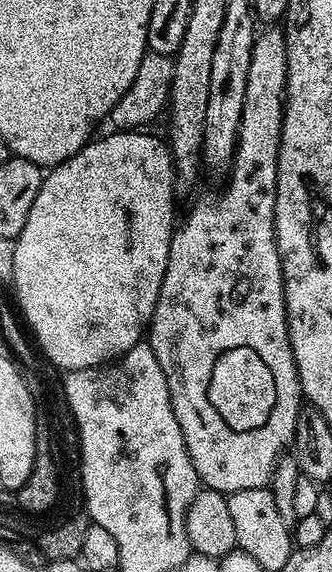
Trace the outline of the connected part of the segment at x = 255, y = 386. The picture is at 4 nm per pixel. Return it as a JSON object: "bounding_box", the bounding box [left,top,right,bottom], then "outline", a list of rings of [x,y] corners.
{"bounding_box":[148,27,304,495],"outline":[[[266,27],[254,38],[254,46],[252,47],[252,64],[248,67],[248,91],[244,95],[244,111],[240,115],[240,131],[238,132],[238,146],[234,152],[234,161],[230,165],[230,171],[225,178],[226,186],[219,193],[202,193],[194,201],[194,206],[186,213],[186,218],[181,218],[180,224],[174,230],[174,238],[170,244],[170,258],[168,259],[168,267],[164,271],[164,283],[160,287],[160,295],[156,299],[156,307],[154,314],[148,326],[148,344],[152,347],[152,351],[156,355],[156,363],[160,363],[160,371],[164,371],[164,379],[168,379],[168,391],[172,399],[172,411],[176,411],[176,423],[180,423],[180,431],[184,435],[184,443],[188,447],[188,455],[192,459],[192,467],[196,467],[196,475],[199,482],[205,488],[215,489],[217,493],[225,493],[227,495],[236,491],[248,491],[249,489],[265,489],[269,486],[274,468],[284,454],[291,448],[294,440],[294,432],[296,431],[296,415],[302,409],[304,398],[302,388],[300,387],[300,379],[296,371],[296,359],[292,355],[292,343],[290,342],[290,325],[286,321],[286,300],[284,299],[284,275],[282,274],[282,260],[280,259],[280,251],[276,247],[276,235],[274,234],[274,220],[276,219],[276,167],[278,166],[278,152],[280,151],[280,135],[282,134],[282,112],[286,110],[286,76],[288,75],[288,47],[286,46],[286,35],[281,28]]]}

